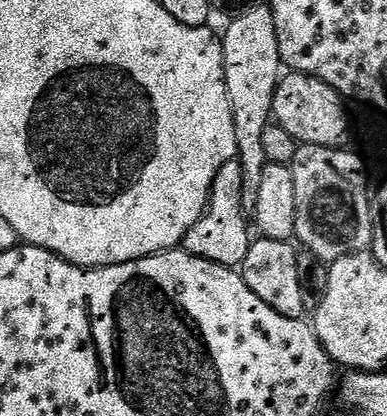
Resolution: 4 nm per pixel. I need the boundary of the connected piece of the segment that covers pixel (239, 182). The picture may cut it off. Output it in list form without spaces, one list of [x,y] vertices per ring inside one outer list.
[[[237,160],[226,162],[220,172],[216,172],[216,180],[210,189],[210,201],[206,211],[193,228],[186,234],[184,249],[187,254],[215,262],[231,268],[241,267],[248,256],[252,241],[252,226],[248,221],[248,202],[244,196],[244,172]]]

